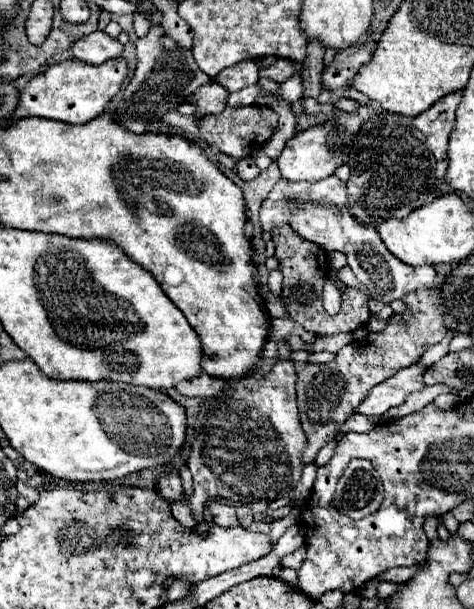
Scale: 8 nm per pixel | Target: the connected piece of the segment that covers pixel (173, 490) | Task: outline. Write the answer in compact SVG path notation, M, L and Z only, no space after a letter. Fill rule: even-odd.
M172 470L172 472L166 472L166 474L158 476L158 492L168 502L180 500L184 496L184 488L182 488L182 480L178 476L178 470Z

